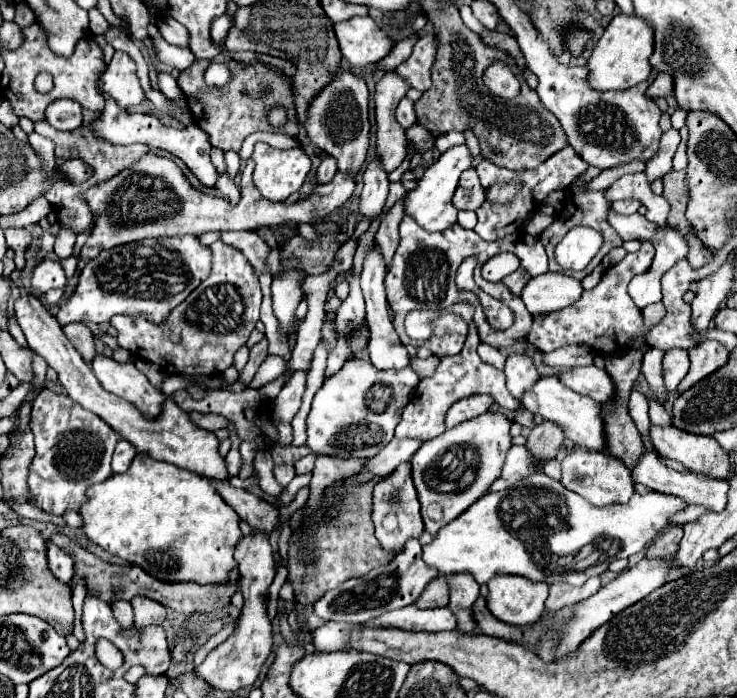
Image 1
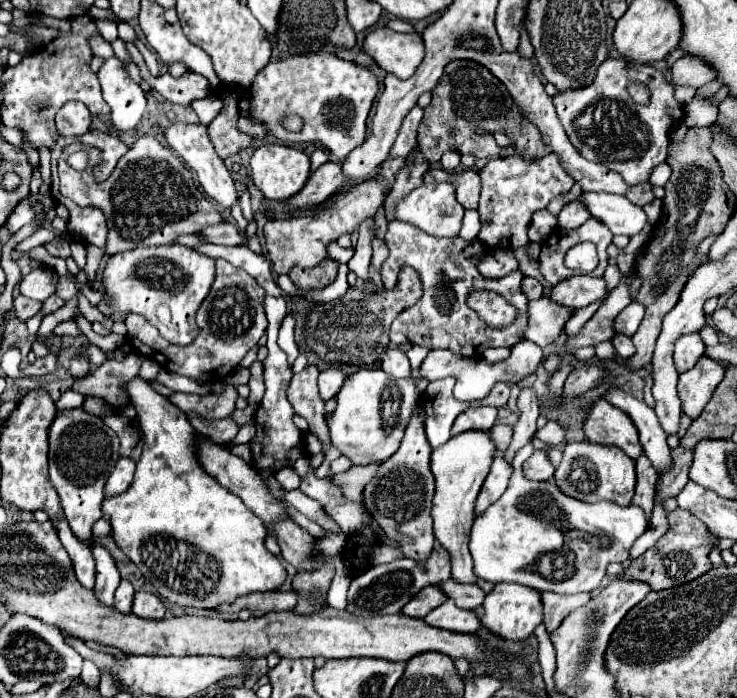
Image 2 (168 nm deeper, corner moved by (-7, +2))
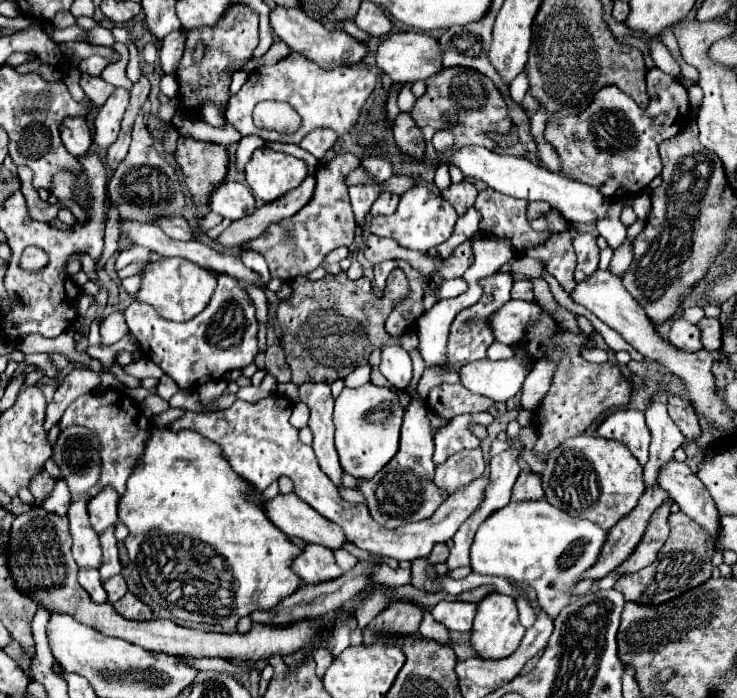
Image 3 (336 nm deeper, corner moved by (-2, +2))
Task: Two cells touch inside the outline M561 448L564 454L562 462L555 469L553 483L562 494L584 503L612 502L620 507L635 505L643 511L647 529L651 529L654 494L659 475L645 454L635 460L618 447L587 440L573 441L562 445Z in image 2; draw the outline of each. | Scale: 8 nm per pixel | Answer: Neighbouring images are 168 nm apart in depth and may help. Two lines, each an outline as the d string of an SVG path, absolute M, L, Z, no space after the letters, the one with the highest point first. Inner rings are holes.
M573 441L562 445L563 457L555 469L553 483L562 494L584 503L612 502L620 507L631 504L637 483L636 461L622 449L593 441Z
M645 454L638 457L636 461L637 483L635 487L632 505L639 507L643 511L647 520L647 529L651 529L651 515L654 509L654 494L656 493L656 483L658 483L659 475L652 467L649 459Z

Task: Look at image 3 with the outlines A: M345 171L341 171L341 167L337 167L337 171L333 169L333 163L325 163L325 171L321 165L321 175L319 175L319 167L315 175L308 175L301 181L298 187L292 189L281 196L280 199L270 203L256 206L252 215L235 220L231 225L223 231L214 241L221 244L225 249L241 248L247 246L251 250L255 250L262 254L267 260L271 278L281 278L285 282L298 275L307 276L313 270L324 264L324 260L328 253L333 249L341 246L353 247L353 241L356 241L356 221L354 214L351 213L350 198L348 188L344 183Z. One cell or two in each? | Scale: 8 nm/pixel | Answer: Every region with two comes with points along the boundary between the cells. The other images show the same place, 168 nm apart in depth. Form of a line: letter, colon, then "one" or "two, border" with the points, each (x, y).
A: two, border (314, 175), (315, 186), (311, 198), (297, 212), (272, 223), (246, 245)

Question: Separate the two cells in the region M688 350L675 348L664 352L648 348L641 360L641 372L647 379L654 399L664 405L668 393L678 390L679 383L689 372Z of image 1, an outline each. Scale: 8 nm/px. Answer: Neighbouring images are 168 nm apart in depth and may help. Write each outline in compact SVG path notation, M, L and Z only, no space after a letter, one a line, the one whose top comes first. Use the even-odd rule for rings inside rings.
M648 348L647 352L643 354L641 360L641 372L645 379L647 379L651 392L654 394L654 399L660 405L664 405L668 395L668 391L664 388L664 381L662 377L662 360L664 351L656 348Z
M675 348L664 352L662 360L662 377L664 388L668 393L678 390L679 383L689 372L690 360L688 350Z

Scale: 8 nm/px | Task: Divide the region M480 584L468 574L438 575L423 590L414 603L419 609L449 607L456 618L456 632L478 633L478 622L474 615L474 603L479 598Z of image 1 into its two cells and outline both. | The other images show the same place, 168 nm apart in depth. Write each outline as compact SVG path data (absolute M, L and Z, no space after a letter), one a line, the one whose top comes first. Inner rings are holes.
M451 574L447 577L450 586L449 607L456 618L456 632L478 633L478 622L474 615L474 603L479 598L480 584L468 574Z
M438 575L431 580L423 590L423 594L414 603L419 609L436 609L439 607L446 607L450 600L450 586L447 577Z

